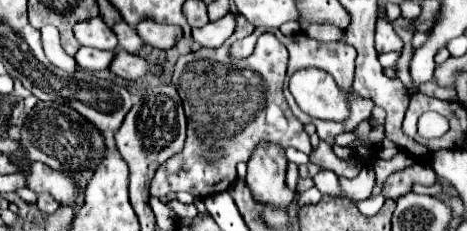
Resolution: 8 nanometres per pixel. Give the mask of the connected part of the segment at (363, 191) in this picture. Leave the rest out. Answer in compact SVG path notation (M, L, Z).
M364 165L360 175L354 177L354 179L340 179L342 191L353 202L368 199L371 196L375 182L375 173L372 165Z

